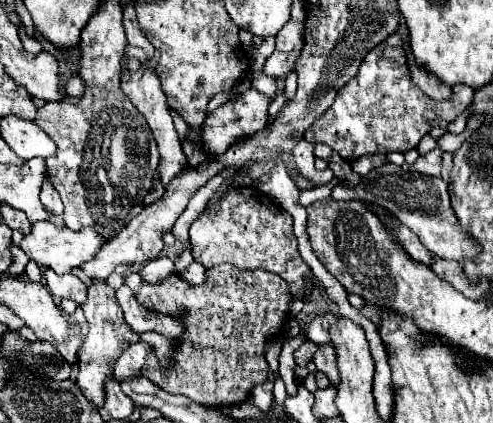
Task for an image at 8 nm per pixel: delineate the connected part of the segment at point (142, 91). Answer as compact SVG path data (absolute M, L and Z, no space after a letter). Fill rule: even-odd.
M127 67L123 69L123 77L121 77L121 89L123 93L127 95L127 99L135 105L135 109L145 117L151 133L153 133L153 139L157 143L157 149L159 149L159 167L157 167L157 175L163 183L163 187L167 187L171 183L171 179L175 179L183 169L189 167L187 159L185 159L185 153L181 149L181 141L177 137L177 131L173 127L173 119L171 119L171 113L169 113L169 103L167 103L167 97L163 95L163 89L161 89L161 83L159 83L159 77L155 75L153 69L145 69L141 67L139 71L135 73L129 73Z

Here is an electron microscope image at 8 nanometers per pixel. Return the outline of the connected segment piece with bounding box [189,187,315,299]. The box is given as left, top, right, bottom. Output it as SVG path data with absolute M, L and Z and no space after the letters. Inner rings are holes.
M239 187L227 191L215 203L215 207L211 207L207 213L201 213L199 219L193 221L189 235L193 259L207 269L221 263L229 263L239 269L265 269L283 277L293 297L297 299L305 295L305 279L315 285L315 277L309 265L301 259L297 251L293 217L269 195L255 187Z

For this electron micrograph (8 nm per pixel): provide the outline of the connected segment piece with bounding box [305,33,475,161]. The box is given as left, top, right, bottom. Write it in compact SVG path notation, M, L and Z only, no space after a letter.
M393 33L381 41L359 67L359 73L339 89L335 103L311 129L305 133L305 139L311 143L325 143L335 149L343 159L353 161L367 153L405 153L415 149L425 133L433 127L447 127L461 115L467 105L473 101L473 89L467 85L453 87L455 97L451 101L431 101L413 81L407 67L407 57L399 33Z

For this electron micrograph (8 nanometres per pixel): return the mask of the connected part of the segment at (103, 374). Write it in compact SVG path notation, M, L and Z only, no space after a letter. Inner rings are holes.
M91 281L87 287L87 301L81 305L85 319L89 323L89 333L85 337L85 343L79 349L79 375L77 385L83 391L83 395L95 403L97 407L103 405L103 383L107 377L113 375L113 365L117 357L133 343L139 341L139 335L125 323L123 311L115 299L115 289L107 285L107 281Z

